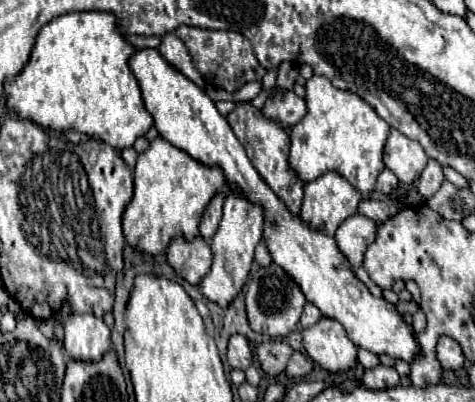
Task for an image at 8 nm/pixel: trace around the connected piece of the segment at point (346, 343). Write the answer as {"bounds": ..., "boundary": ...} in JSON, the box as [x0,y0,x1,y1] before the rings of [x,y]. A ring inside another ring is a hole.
{"bounds":[302,317,356,371],"boundary":[[[322,317],[312,327],[302,329],[302,343],[314,363],[326,371],[348,371],[356,363],[356,345],[346,337],[344,327],[330,317]]]}

